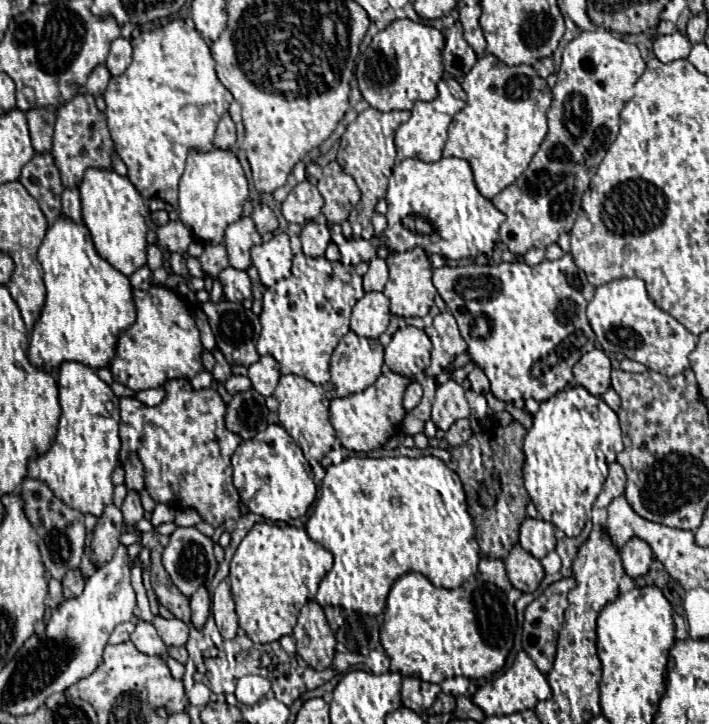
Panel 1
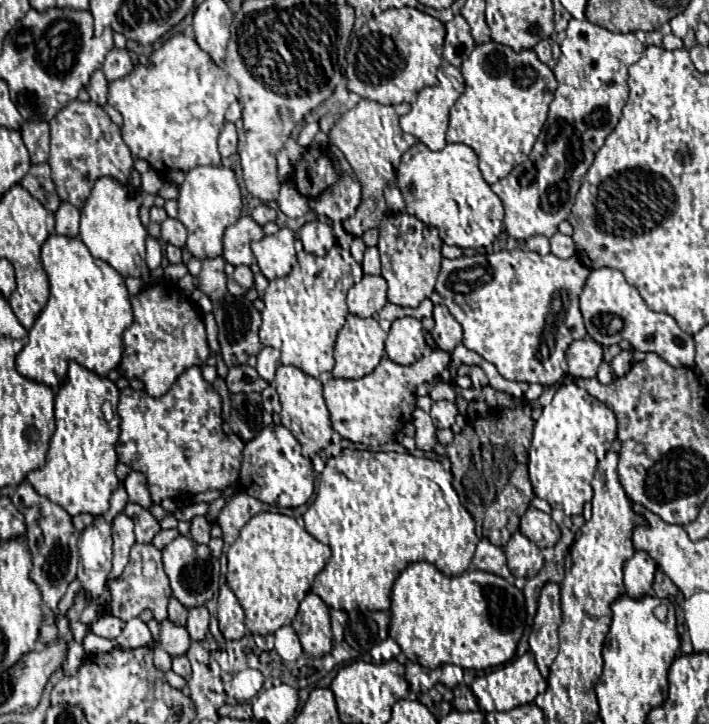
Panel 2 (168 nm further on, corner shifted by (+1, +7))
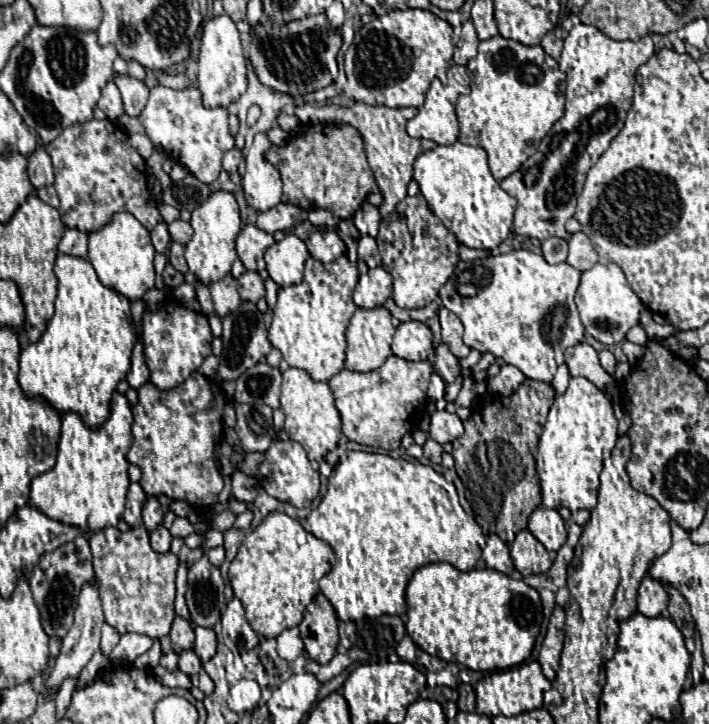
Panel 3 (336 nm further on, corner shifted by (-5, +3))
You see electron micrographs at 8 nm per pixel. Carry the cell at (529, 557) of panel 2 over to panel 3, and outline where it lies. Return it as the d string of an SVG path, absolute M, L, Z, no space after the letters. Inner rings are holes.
M520 531L516 535L514 543L510 545L510 555L512 555L514 567L522 573L522 577L542 575L552 565L548 551L530 531Z

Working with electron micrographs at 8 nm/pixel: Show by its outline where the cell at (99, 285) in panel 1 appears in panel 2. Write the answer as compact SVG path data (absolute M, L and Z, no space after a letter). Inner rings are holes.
M50 235L46 243L42 245L42 263L50 279L50 299L44 307L44 311L38 315L34 321L28 343L16 357L16 369L20 375L26 379L32 379L36 383L44 383L50 389L58 389L66 381L66 371L68 363L76 361L78 365L86 367L88 371L106 377L112 369L118 367L122 359L122 333L124 329L132 323L132 305L130 305L130 295L126 291L124 279L118 271L114 271L108 263L94 259L86 245L76 237L60 237L60 235Z

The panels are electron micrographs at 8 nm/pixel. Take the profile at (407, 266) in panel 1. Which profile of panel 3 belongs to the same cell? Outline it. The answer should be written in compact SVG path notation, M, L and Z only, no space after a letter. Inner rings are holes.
M422 195L406 197L404 201L400 201L394 213L382 219L376 241L382 255L382 267L394 279L392 299L398 307L406 309L426 307L428 303L432 303L438 297L440 287L448 281L456 263L460 261L456 237L428 209Z

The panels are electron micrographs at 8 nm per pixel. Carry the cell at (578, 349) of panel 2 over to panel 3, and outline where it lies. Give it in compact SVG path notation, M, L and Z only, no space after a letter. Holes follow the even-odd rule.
M578 343L570 349L566 349L564 357L566 357L566 365L568 365L572 377L586 377L596 387L606 387L606 385L614 383L614 379L602 369L602 365L598 361L598 353L592 345Z

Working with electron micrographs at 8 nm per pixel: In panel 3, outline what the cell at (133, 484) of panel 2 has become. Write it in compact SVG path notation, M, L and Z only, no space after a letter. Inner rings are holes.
M148 497L146 499L146 505L142 509L142 515L144 515L144 527L148 531L152 531L152 529L156 529L162 523L164 507L160 505L160 501L156 497Z

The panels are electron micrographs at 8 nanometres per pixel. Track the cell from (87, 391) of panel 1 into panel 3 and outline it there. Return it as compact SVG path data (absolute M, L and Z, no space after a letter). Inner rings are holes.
M122 393L112 395L110 415L98 427L90 429L82 417L74 411L62 415L62 435L58 443L56 465L32 479L30 501L50 519L60 523L78 525L90 533L96 533L108 525L116 525L122 517L128 491L128 461L126 451L132 441L132 409Z

